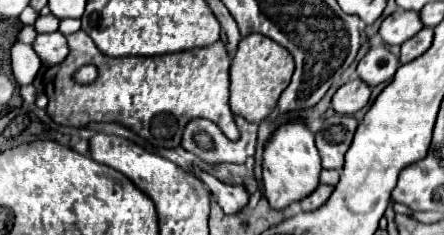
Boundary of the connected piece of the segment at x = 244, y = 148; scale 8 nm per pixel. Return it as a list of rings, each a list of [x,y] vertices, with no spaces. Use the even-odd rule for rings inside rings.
[[[195,118],[191,120],[185,130],[183,130],[183,142],[181,146],[195,154],[201,162],[205,162],[207,166],[217,166],[217,164],[243,164],[249,156],[255,154],[255,146],[257,146],[257,124],[247,122],[245,118],[241,118],[241,138],[237,142],[231,142],[225,138],[225,134],[215,126],[215,122],[207,120],[207,118]],[[195,132],[207,132],[211,134],[215,148],[213,150],[201,150],[195,142],[193,142],[193,134]]]

